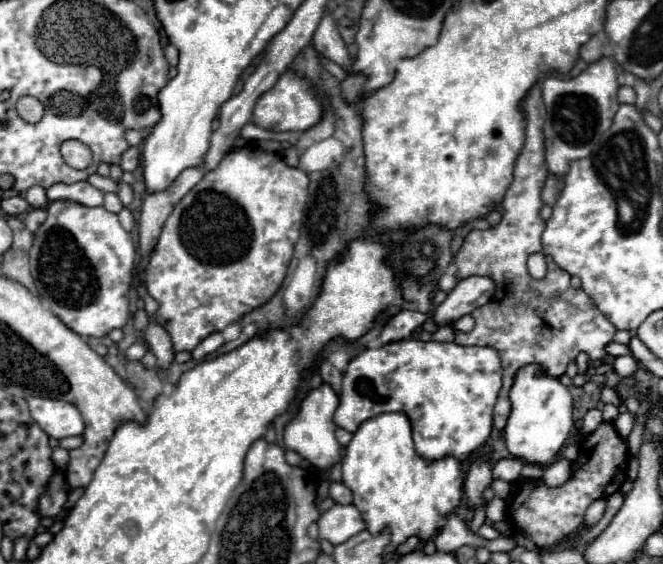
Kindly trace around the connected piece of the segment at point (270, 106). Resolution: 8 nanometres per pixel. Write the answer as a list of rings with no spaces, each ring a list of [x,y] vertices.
[[[285,72],[277,84],[265,92],[253,110],[253,124],[275,132],[303,132],[321,120],[321,104],[311,88],[311,82],[297,78],[295,72]]]

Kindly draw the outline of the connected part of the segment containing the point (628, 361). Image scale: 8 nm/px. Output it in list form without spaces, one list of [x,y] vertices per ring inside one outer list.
[[[633,356],[615,358],[615,372],[619,376],[633,376],[635,370],[637,370],[637,360]]]

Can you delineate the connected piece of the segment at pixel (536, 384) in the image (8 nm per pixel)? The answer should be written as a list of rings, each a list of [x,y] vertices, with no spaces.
[[[537,364],[523,366],[509,392],[511,416],[505,426],[505,442],[511,456],[539,466],[549,466],[557,460],[561,448],[567,444],[573,430],[573,398],[557,378],[537,378],[541,368]]]

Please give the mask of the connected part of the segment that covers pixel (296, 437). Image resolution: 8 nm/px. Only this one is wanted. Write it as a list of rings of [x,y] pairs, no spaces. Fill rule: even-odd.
[[[323,384],[321,388],[309,392],[301,402],[299,414],[285,428],[285,448],[297,452],[299,456],[309,460],[319,470],[329,470],[331,466],[341,462],[341,446],[335,438],[337,426],[333,422],[333,414],[337,406],[339,406],[339,398],[331,386]]]

